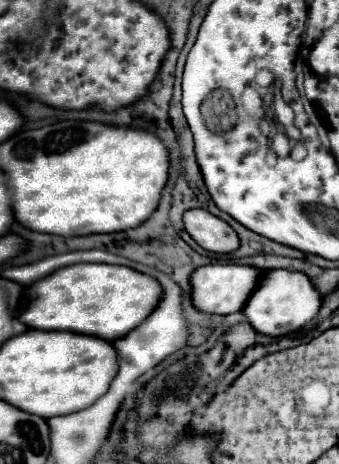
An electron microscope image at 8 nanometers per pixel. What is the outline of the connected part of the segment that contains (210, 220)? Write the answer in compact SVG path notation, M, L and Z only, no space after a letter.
M206 208L188 210L184 214L184 226L188 234L210 252L228 254L240 246L240 238L234 228Z

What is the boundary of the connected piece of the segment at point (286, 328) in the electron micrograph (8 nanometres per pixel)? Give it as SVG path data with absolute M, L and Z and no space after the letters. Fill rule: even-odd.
M266 270L258 288L250 296L242 312L246 314L248 322L254 326L256 332L262 332L268 336L286 336L316 320L320 312L320 304L322 304L322 294L312 286L310 278L304 272Z

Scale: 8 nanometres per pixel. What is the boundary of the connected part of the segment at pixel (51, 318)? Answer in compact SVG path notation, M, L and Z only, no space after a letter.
M74 264L28 286L20 320L24 320L28 328L72 330L112 342L126 336L152 314L152 308L160 304L160 292L164 292L164 288L160 288L158 280L128 266Z

